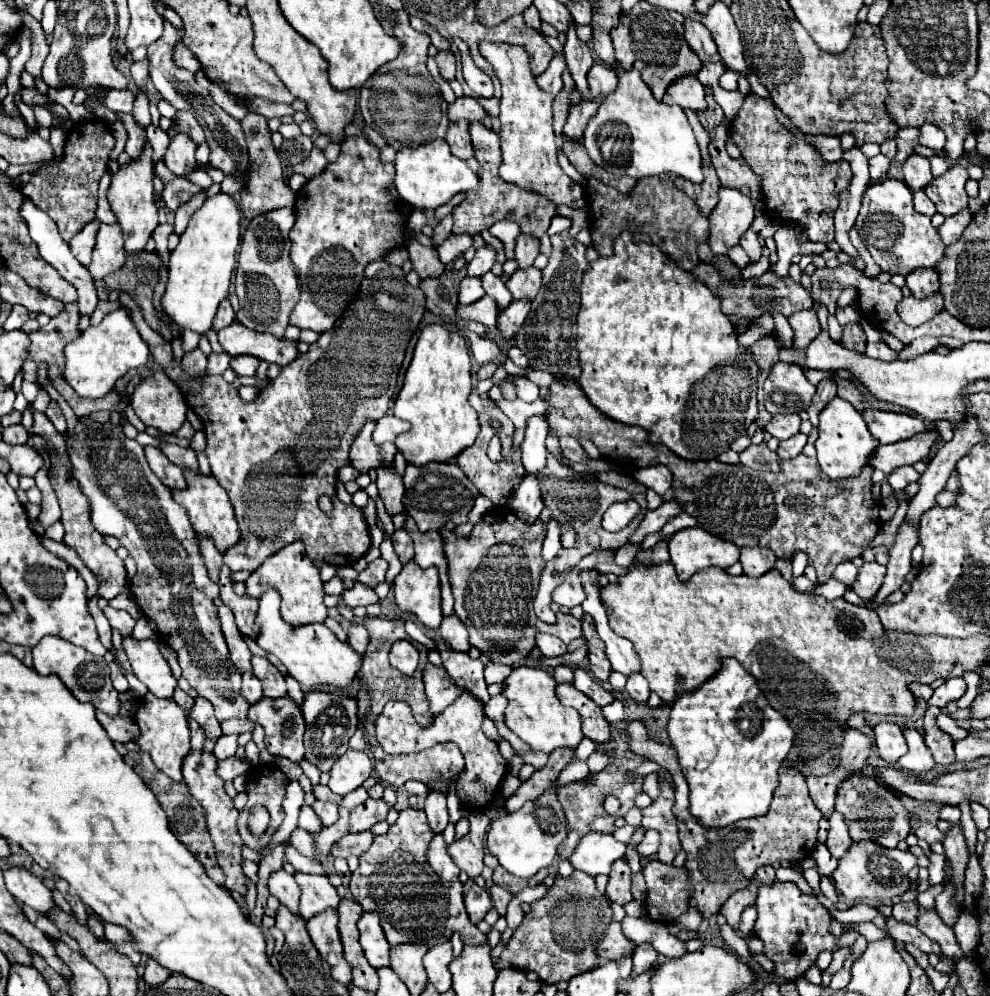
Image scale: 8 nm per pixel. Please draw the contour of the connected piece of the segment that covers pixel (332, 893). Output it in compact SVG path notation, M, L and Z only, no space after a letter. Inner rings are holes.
M296 872L294 874L296 884L302 890L300 896L300 916L304 920L310 920L314 914L326 910L328 906L336 908L340 898L336 888L328 882L326 876L312 876L312 874L302 874Z

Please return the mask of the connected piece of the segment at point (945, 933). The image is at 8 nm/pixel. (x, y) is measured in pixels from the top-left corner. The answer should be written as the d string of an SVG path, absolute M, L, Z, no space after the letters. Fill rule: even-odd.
M920 908L920 914L918 914L918 924L916 924L928 938L936 940L942 948L942 952L954 960L954 962L960 962L960 958L964 958L958 942L956 942L956 936L952 932L952 928L948 928L938 916L936 916L936 910L924 910Z

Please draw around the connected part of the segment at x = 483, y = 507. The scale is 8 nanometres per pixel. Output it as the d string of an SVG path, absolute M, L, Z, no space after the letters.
M479 495L474 502L474 506L468 514L468 521L477 524L484 516L492 510L493 505L490 499L483 495Z

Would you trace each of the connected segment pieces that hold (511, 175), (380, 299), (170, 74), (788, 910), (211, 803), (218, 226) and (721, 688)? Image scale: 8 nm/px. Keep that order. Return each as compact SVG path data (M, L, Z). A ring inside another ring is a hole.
M480 42L480 54L492 64L500 84L500 140L502 140L502 166L500 178L514 182L522 188L530 188L548 196L556 206L564 204L570 208L584 208L584 188L572 184L572 180L562 172L558 164L558 146L556 134L552 130L552 100L554 96L538 88L536 78L530 70L528 52L522 46L502 44L502 42Z
M384 260L372 262L364 270L356 302L338 318L340 324L320 334L306 354L300 354L284 366L282 374L248 404L222 376L188 376L174 358L170 342L166 338L162 340L162 336L148 326L132 296L120 292L120 304L130 308L136 328L148 342L156 364L178 384L188 406L202 420L212 474L228 492L242 532L238 544L224 554L224 564L230 570L254 572L268 556L294 540L306 544L312 560L326 560L336 566L348 566L366 554L370 548L366 518L358 506L344 504L336 498L336 472L340 466L350 464L348 450L358 426L362 426L366 418L378 420L388 412L404 350L424 314L424 300L422 290L406 282L400 266ZM402 316L408 320L408 330L390 328L388 320ZM270 440L290 442L274 446ZM320 494L332 498L332 518L320 512Z
M166 22L164 24L164 34L154 44L148 46L152 84L162 94L162 98L166 102L170 102L172 108L176 108L176 110L190 110L198 118L198 124L202 126L202 130L206 134L206 142L210 146L210 166L220 168L224 174L242 174L242 172L246 172L246 166L250 162L242 126L240 126L240 122L236 118L232 118L226 110L222 110L214 102L214 98L210 96L208 90L198 86L198 82L194 80L192 72L176 66L176 62L174 62L174 48L182 40L182 36L184 36L184 30L174 28L170 22Z
M774 880L772 884L758 886L756 898L758 918L754 936L764 942L764 954L778 966L778 978L794 980L814 966L822 950L836 950L838 946L852 946L858 934L844 934L840 940L830 934L832 914L812 894L804 894L794 882Z
M190 750L190 754L184 758L182 762L182 774L184 780L188 782L188 788L192 792L192 796L200 802L200 806L206 810L206 820L208 820L208 832L212 836L214 848L216 848L216 856L218 856L218 864L226 874L226 882L224 886L228 890L236 890L240 894L246 892L246 876L242 872L242 838L238 834L236 828L236 820L238 820L238 810L234 808L232 798L226 794L224 790L224 780L216 774L216 766L218 760L212 752L206 750Z
M220 192L208 198L202 208L192 214L188 228L180 236L180 244L170 252L168 284L162 306L166 314L182 328L198 334L206 334L212 328L218 302L228 296L230 278L236 268L236 256L242 240L240 222L242 216L236 198Z
M722 658L720 668L694 690L682 690L672 706L668 736L678 752L682 772L690 784L690 812L706 828L720 828L742 818L766 814L772 792L778 786L778 770L794 744L794 728L782 712L772 708L758 688L756 678L748 674L734 658Z

